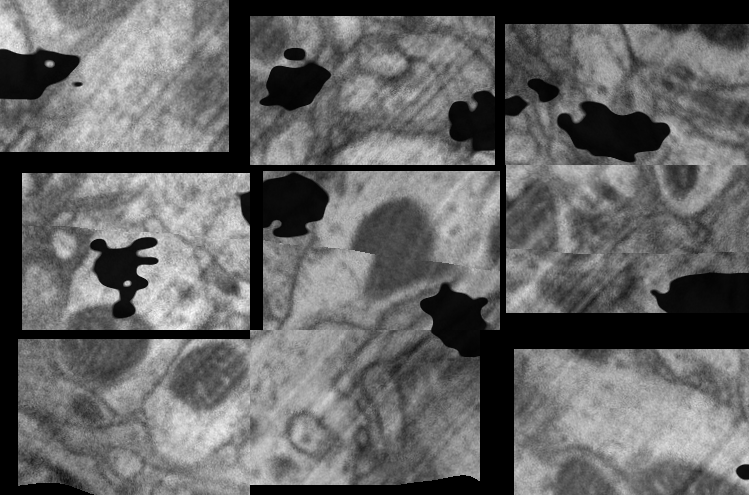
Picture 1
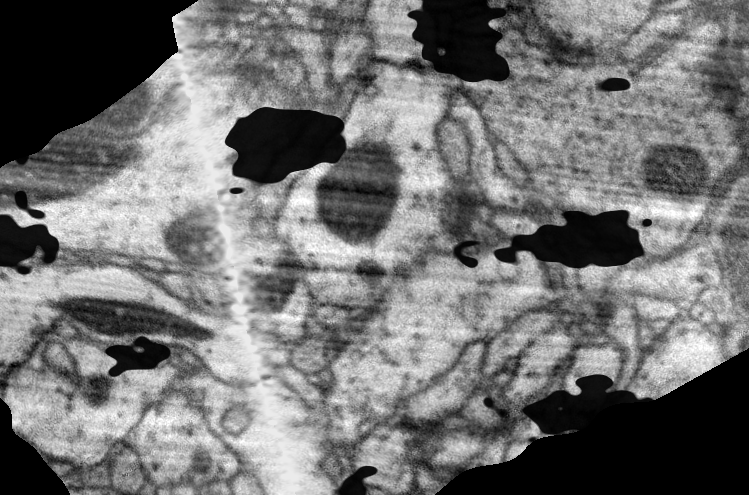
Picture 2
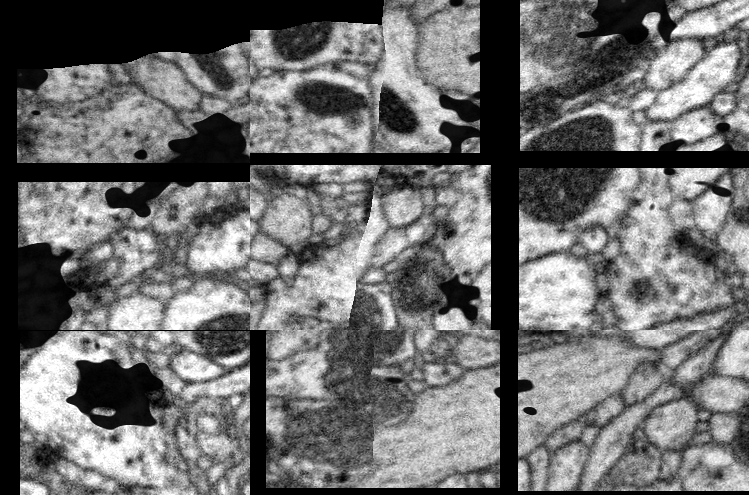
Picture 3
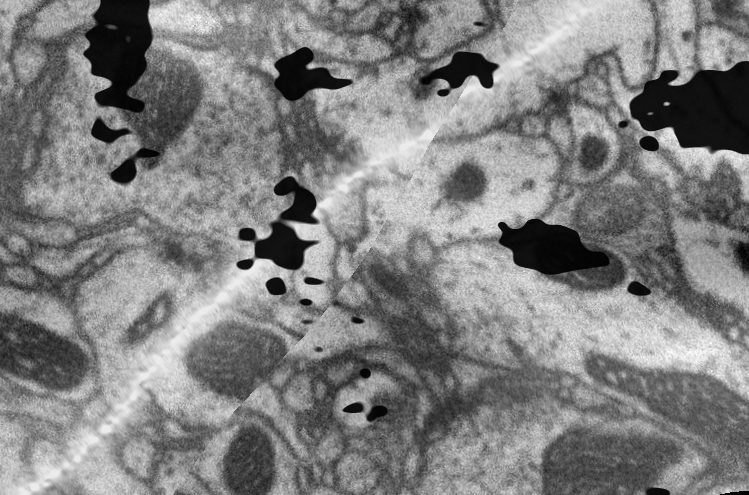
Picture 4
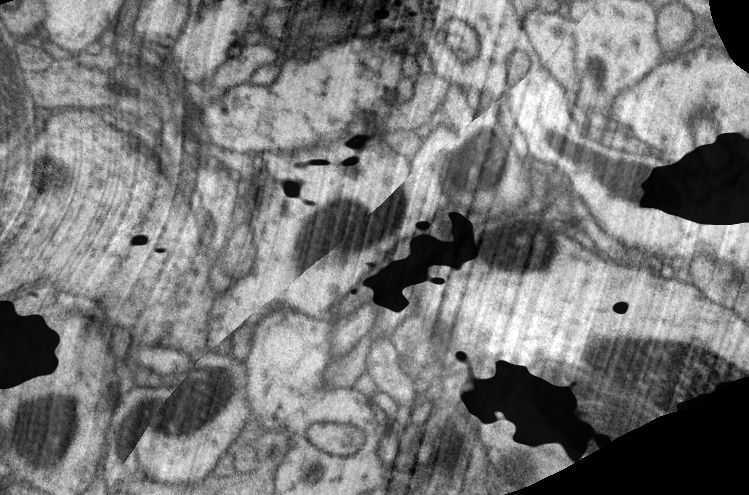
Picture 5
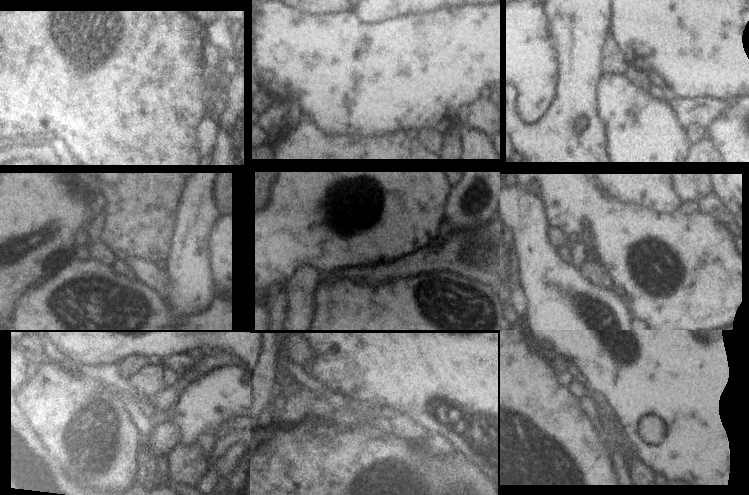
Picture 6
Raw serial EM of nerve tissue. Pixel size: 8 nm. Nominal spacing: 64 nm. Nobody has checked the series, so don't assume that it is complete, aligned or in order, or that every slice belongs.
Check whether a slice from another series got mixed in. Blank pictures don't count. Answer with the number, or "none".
3

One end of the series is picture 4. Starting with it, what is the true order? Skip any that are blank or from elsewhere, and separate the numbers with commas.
4, 6, 2, 5, 1

